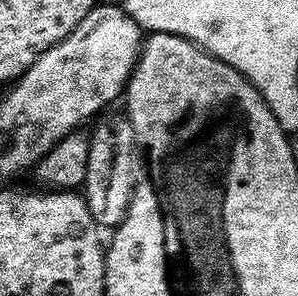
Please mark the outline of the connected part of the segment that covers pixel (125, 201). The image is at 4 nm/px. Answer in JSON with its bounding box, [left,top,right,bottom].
[81,112,141,227]

